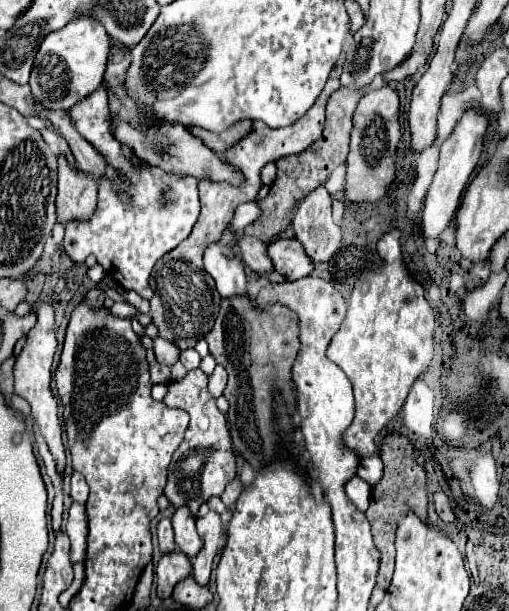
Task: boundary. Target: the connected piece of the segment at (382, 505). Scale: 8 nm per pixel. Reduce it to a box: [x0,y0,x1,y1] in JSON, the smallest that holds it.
[365,433,427,589]

